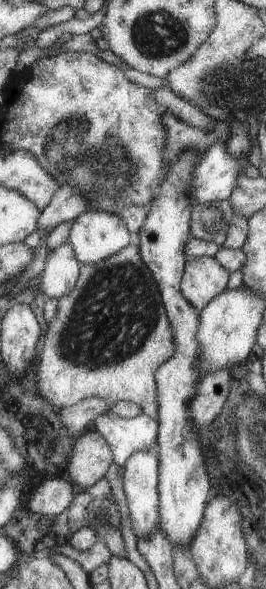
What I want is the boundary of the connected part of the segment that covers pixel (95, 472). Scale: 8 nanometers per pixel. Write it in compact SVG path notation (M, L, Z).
M86 432L75 437L68 460L66 476L76 489L88 489L102 478L112 464L112 448L99 432Z

